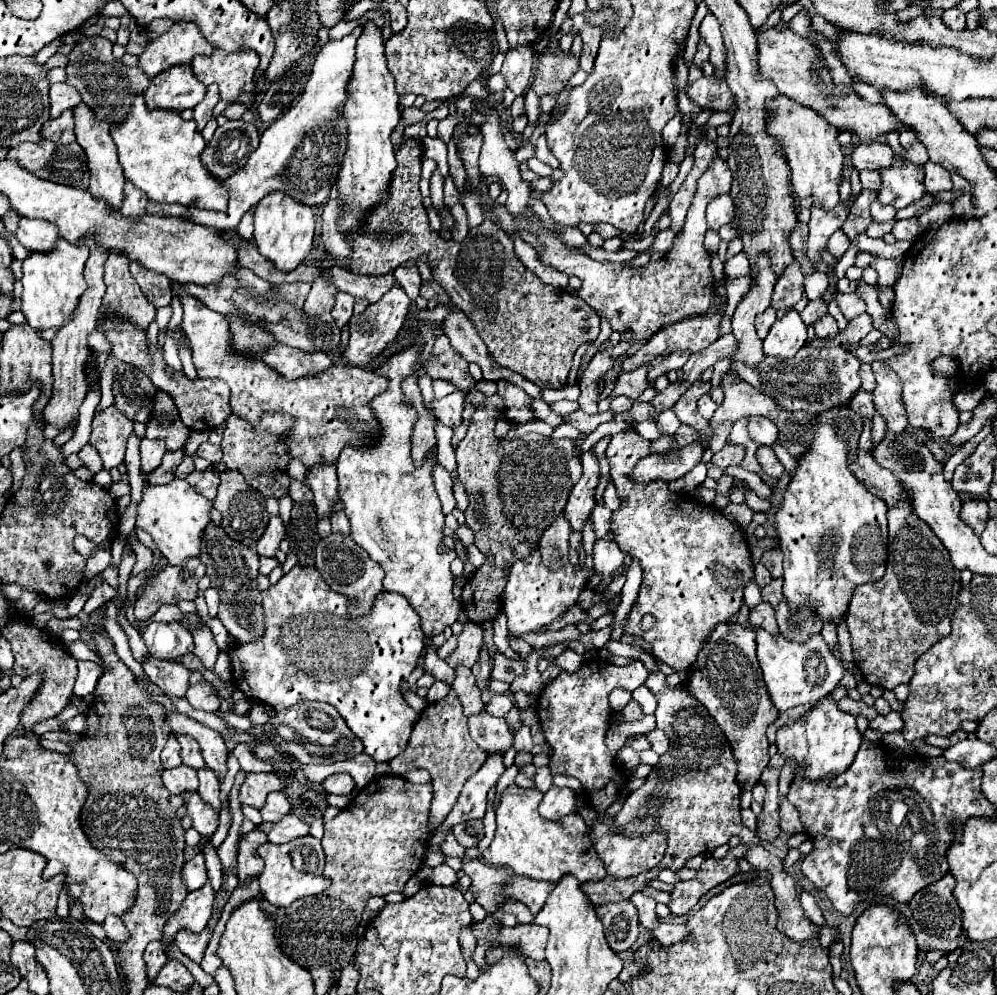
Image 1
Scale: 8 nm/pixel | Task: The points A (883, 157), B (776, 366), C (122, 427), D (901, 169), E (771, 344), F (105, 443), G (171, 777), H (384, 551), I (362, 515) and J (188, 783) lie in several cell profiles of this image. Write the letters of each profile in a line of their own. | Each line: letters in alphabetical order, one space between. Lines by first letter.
A
B
C F
D
E
G J
H I

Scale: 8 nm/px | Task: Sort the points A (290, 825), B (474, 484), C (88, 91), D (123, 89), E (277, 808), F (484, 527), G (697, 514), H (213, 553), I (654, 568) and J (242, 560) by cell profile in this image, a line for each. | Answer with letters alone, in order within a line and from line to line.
A
B F
C D
E
G I
H J

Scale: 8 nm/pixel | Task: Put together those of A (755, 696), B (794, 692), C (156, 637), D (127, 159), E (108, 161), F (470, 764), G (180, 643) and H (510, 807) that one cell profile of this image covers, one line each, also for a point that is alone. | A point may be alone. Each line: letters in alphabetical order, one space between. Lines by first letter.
A
B
C G
D
E
F
H

